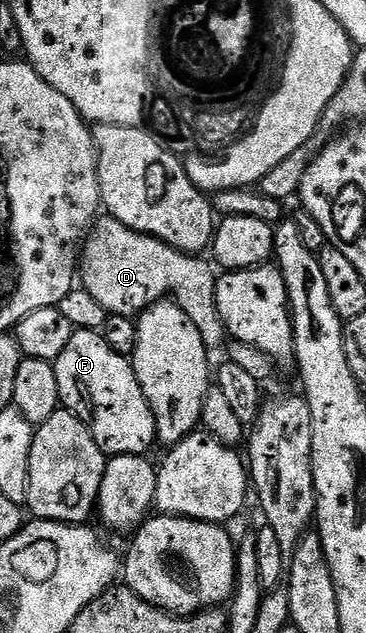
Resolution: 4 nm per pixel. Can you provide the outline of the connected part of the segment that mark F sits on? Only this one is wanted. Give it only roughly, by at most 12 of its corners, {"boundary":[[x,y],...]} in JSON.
{"boundary":[[74,330],[53,368],[61,407],[106,456],[145,455],[153,410],[132,362]]}

